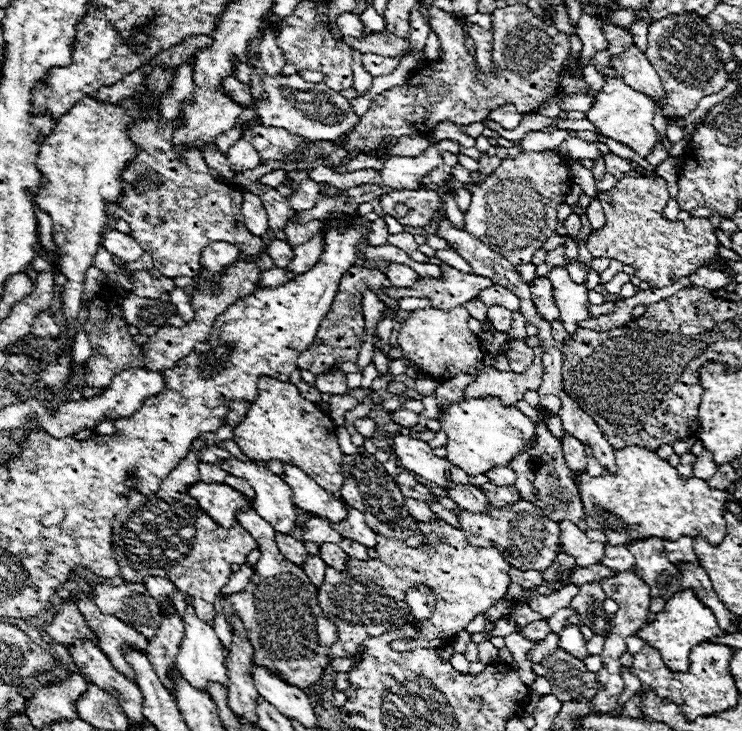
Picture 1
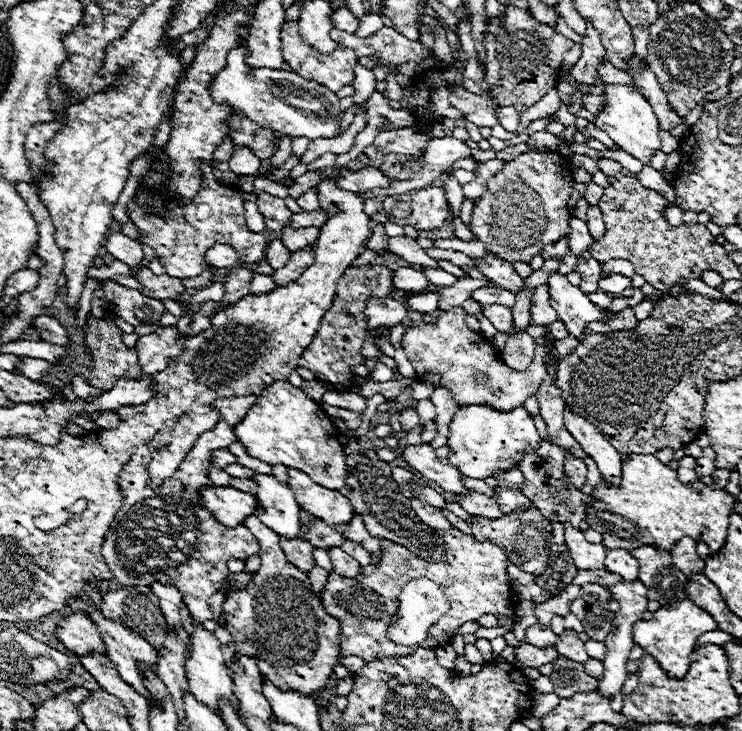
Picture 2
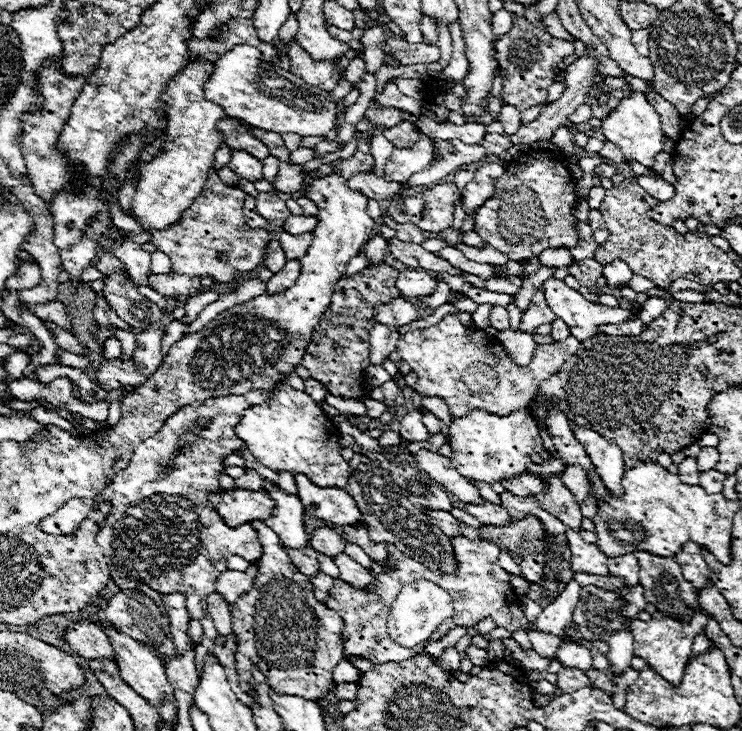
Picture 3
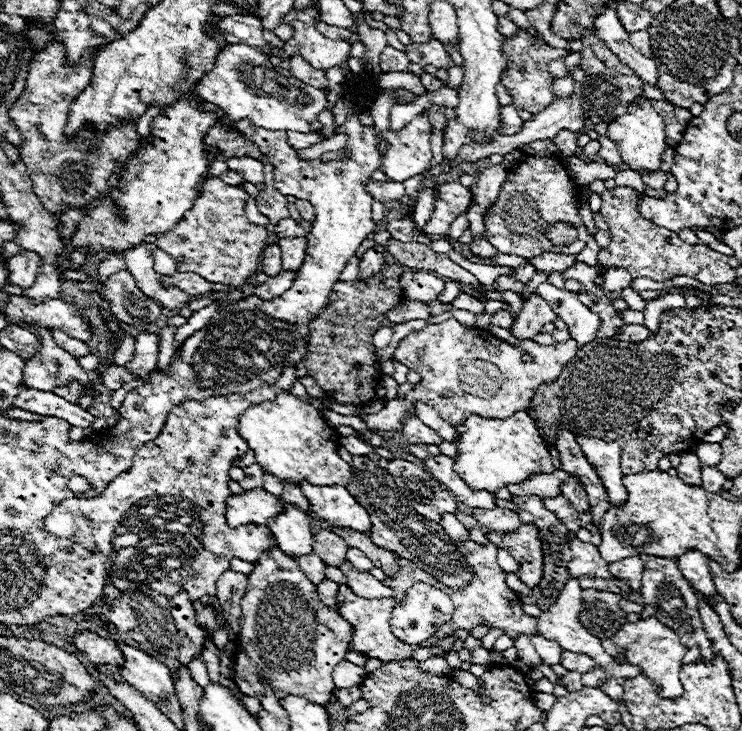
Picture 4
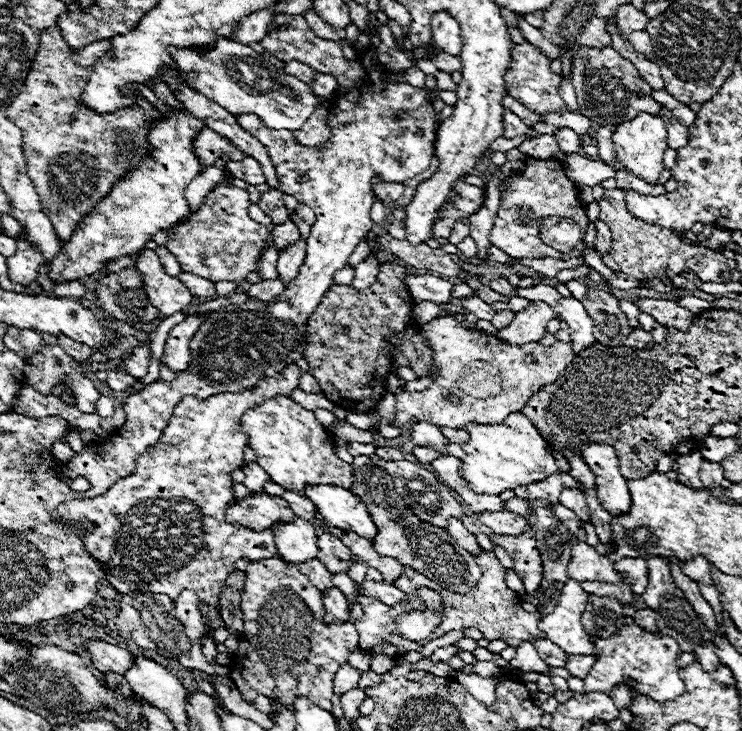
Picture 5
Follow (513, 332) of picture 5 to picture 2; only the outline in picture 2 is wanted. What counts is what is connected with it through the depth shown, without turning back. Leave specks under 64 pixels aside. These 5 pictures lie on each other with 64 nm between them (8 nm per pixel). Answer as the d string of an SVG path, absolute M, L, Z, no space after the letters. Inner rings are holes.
M542 284L532 294L532 308L530 308L530 326L552 324L558 320L556 310L548 302L548 284Z

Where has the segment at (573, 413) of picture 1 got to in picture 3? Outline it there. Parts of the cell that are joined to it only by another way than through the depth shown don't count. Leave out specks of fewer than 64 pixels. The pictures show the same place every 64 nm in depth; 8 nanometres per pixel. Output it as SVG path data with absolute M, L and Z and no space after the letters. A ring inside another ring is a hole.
M572 426L572 432L584 450L588 452L598 476L602 478L604 486L612 492L612 496L622 496L622 476L624 476L624 460L622 450L616 444L606 442L598 432L584 430L580 426Z

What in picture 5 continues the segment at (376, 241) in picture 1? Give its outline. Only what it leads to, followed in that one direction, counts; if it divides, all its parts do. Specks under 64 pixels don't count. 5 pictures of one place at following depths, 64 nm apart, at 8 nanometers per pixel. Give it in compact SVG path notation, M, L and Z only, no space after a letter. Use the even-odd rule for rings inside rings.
M370 256L368 260L360 262L356 268L354 268L354 280L350 284L350 288L356 288L356 290L364 290L368 286L372 286L372 280L376 280L380 268L378 268L378 260L376 256Z

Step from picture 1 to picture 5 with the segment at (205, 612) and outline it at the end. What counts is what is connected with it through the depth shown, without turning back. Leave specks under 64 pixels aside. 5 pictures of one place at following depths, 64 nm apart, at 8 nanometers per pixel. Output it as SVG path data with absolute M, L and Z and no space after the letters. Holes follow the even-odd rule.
M286 364L282 372L276 376L264 376L258 380L258 386L244 392L224 392L214 394L206 400L198 400L196 396L186 396L172 414L172 420L168 428L164 430L160 442L146 454L136 458L136 474L118 480L104 496L96 496L90 500L70 500L66 504L60 504L56 514L62 518L72 520L90 520L96 524L92 532L84 536L86 550L102 562L102 568L106 572L106 580L120 592L160 592L170 596L172 600L186 588L194 590L200 600L204 600L210 608L210 628L222 628L224 622L218 614L220 594L226 578L236 570L236 560L248 558L248 560L262 560L272 558L278 554L274 534L272 530L254 532L244 526L234 526L226 522L226 508L234 496L234 480L232 472L238 470L244 462L244 446L248 444L248 436L244 436L240 428L240 416L248 408L256 408L264 404L266 400L272 400L272 396L290 396L294 388L300 384L300 368L296 364Z

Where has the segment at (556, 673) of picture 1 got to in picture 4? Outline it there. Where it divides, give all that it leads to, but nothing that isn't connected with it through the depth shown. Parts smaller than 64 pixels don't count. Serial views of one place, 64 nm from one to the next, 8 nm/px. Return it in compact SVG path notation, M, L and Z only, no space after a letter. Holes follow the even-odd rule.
M568 672L562 680L564 680L564 686L566 686L568 692L578 692L578 690L584 688L584 684L582 684L582 676L580 676L578 672Z

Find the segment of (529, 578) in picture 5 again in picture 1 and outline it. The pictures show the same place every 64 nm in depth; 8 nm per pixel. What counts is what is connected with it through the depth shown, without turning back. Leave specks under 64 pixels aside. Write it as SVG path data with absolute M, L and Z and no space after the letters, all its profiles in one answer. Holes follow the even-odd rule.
M518 500L508 508L494 508L492 512L484 512L484 514L472 514L468 510L462 510L456 516L460 518L462 530L466 532L466 538L470 544L476 544L476 546L492 544L500 548L508 564L512 564L518 570L544 572L548 564L552 564L556 558L558 524L550 522L548 516L532 502Z

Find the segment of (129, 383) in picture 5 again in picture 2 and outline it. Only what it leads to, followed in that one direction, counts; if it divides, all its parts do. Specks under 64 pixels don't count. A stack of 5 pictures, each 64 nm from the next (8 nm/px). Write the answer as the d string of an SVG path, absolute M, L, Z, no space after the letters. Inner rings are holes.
M112 316L102 320L90 318L88 322L88 346L92 348L94 366L90 374L90 384L102 390L116 386L118 378L140 380L140 364L136 350L128 350L122 344L122 330L114 324Z

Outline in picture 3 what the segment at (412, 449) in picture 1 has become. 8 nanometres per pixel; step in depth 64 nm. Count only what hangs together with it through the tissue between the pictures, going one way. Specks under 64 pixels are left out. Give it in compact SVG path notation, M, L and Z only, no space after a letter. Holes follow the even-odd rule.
M420 450L418 454L412 454L414 460L418 462L418 468L430 474L438 484L442 484L450 494L454 494L460 502L466 504L480 504L484 500L474 484L470 484L464 476L460 476L452 464L450 458L434 454L430 450Z

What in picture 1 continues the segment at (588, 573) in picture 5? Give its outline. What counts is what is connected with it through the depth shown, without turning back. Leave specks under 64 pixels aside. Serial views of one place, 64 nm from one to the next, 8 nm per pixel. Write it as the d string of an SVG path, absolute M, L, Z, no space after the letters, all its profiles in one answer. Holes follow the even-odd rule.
M570 520L560 522L560 544L570 556L576 558L576 564L582 568L600 564L604 558L604 544L588 540L586 534Z

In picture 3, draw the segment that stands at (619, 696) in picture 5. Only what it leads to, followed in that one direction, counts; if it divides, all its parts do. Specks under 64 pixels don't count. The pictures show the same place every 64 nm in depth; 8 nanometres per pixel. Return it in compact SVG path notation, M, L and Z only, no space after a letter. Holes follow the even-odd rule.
M592 667L588 669L585 674L590 678L594 687L600 688L609 695L613 695L616 692L616 685L599 670Z

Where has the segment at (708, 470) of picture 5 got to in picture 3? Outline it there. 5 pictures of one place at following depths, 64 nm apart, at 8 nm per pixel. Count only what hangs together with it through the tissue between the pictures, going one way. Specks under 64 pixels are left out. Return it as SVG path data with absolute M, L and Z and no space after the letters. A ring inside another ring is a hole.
M718 470L712 472L702 472L700 476L700 484L704 484L704 488L708 488L708 492L720 492L722 490L722 482L724 482L724 474Z

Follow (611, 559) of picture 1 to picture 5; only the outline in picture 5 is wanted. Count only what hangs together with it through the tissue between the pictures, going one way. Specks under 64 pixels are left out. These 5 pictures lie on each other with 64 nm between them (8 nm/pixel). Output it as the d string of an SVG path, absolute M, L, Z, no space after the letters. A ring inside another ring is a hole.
M624 558L614 562L614 568L622 572L624 582L630 584L634 594L642 594L648 584L648 564L642 558Z

